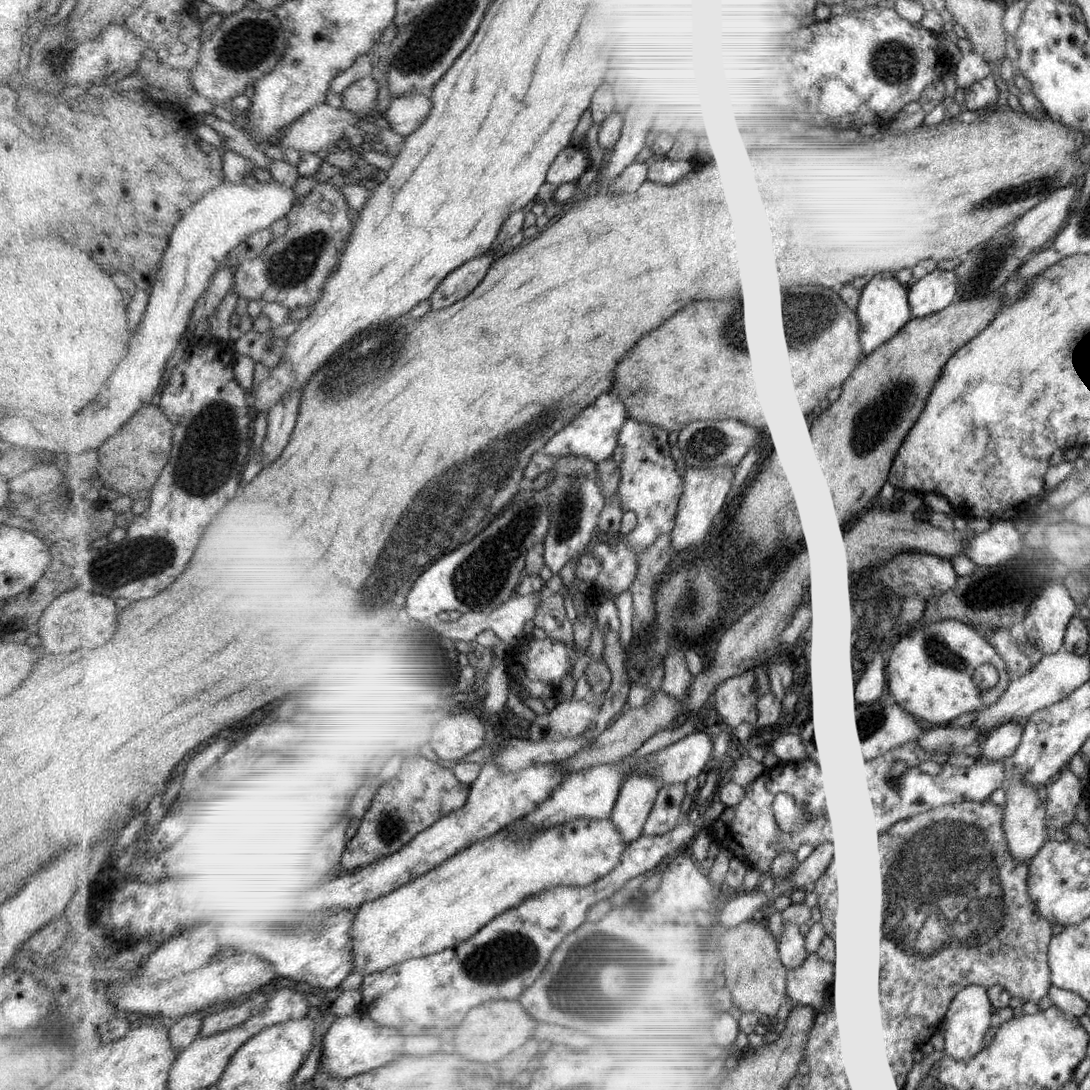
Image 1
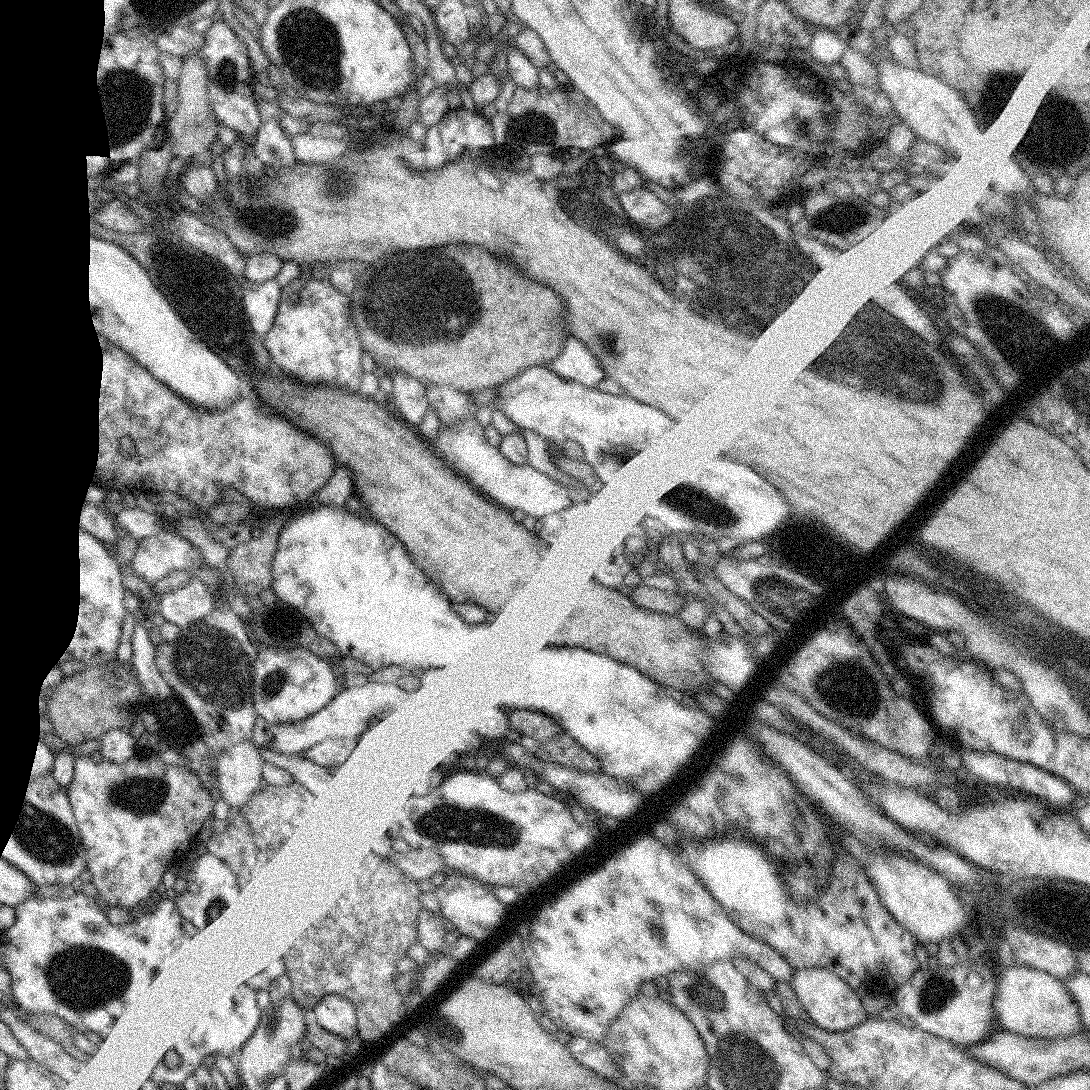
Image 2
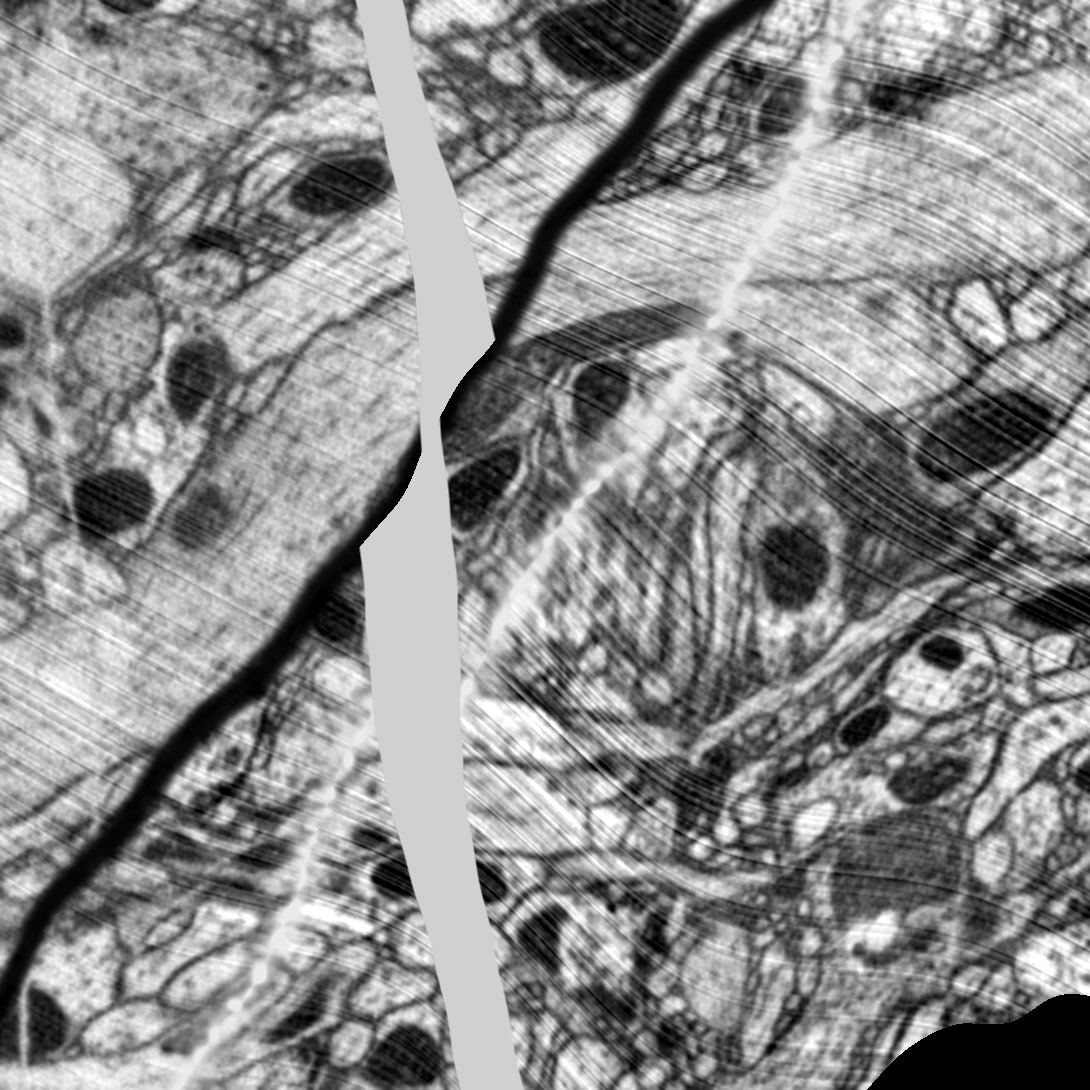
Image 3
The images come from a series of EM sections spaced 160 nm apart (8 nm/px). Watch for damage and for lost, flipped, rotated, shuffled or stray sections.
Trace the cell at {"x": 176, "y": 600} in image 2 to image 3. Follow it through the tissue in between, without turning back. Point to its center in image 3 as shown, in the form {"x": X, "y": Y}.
{"x": 1051, "y": 652}

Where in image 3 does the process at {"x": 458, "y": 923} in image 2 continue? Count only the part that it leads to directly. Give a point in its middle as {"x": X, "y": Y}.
{"x": 777, "y": 986}

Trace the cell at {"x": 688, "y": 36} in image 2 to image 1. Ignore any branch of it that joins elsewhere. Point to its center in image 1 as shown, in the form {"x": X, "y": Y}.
{"x": 406, "y": 113}

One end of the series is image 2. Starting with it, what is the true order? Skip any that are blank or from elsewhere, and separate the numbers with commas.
2, 1, 3

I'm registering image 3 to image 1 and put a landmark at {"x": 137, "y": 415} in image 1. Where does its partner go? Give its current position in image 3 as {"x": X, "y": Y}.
{"x": 123, "y": 311}

